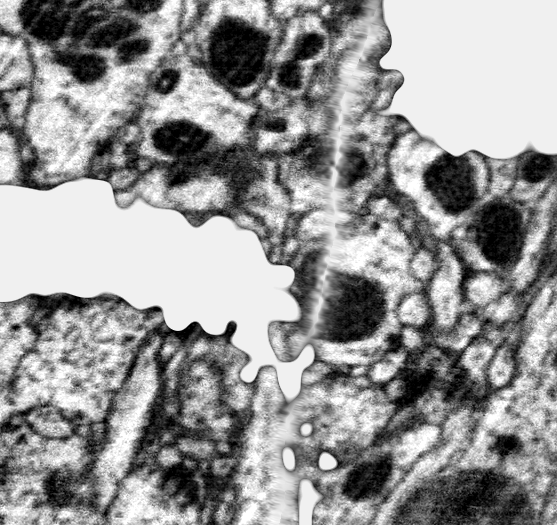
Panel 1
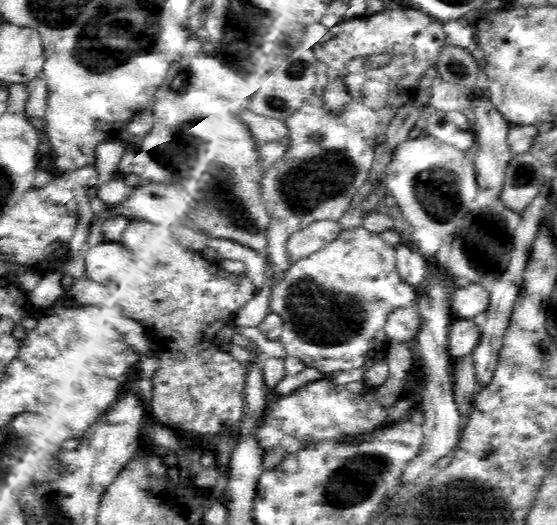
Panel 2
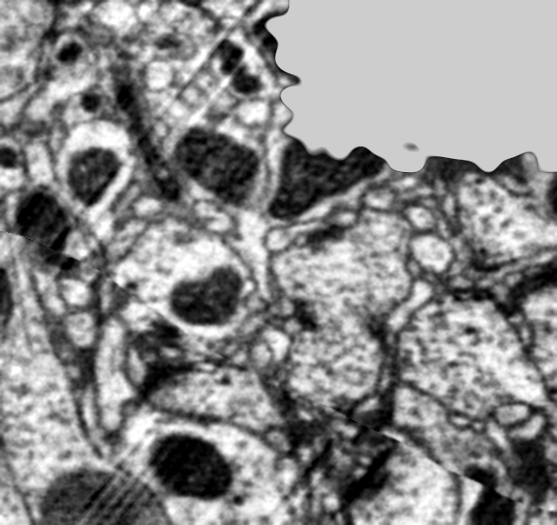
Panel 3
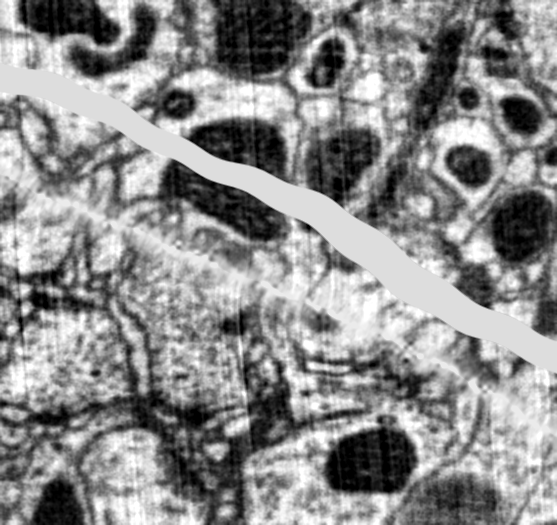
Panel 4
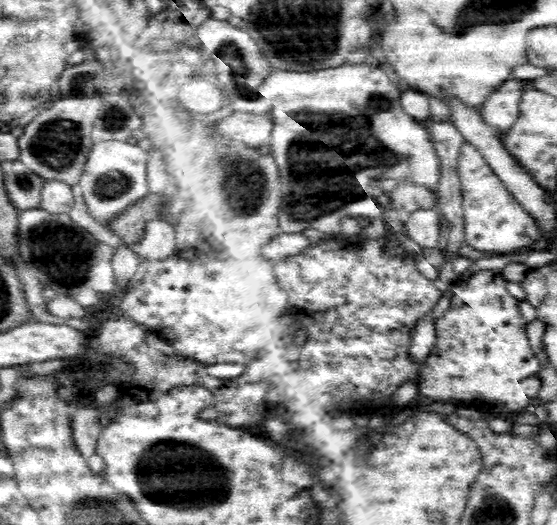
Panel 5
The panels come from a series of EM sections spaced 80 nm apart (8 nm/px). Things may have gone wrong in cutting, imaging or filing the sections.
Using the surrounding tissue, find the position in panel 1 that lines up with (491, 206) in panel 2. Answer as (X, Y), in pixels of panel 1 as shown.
(505, 198)

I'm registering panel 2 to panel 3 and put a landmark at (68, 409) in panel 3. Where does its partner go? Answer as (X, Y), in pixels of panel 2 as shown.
(482, 419)

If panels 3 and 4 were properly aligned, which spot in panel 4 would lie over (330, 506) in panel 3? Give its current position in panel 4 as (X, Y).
(224, 505)

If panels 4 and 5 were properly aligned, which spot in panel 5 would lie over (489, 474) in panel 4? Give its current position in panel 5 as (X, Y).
(66, 483)

